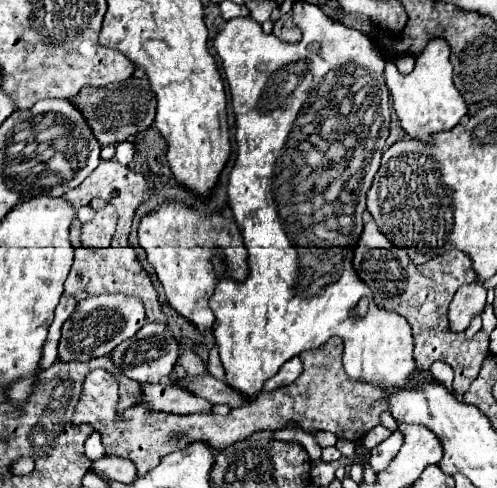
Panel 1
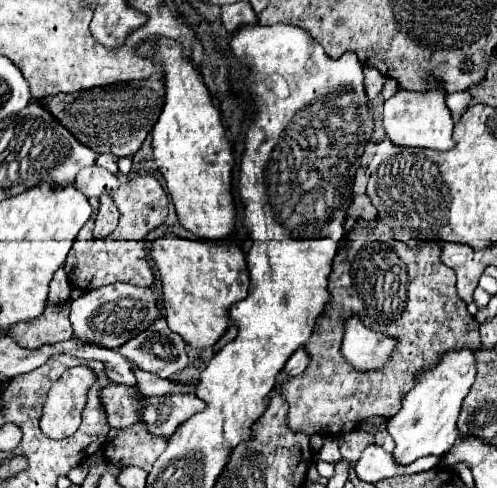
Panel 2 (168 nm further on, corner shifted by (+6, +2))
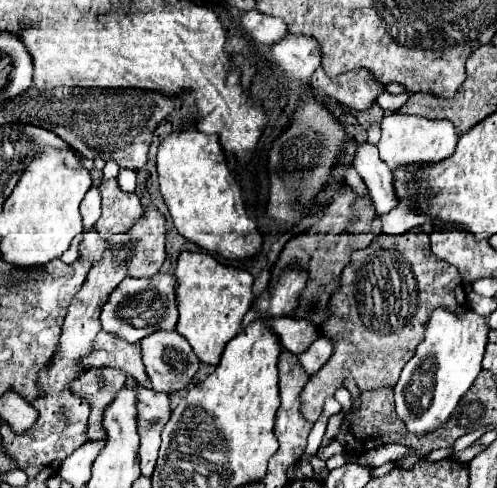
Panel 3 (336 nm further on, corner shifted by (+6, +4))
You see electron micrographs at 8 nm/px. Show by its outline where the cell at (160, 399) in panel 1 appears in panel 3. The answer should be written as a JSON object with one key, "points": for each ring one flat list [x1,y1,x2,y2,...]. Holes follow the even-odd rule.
{"points":[[90,368,84,376,74,380,72,392,82,396,90,402,92,412,88,420,88,438,90,440,104,440,106,428,102,424,102,416,110,402,118,396,127,375,116,368]]}

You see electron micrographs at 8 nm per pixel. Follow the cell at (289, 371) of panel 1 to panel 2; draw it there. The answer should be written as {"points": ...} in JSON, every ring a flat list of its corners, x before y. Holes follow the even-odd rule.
{"points":[[300,348,300,350,296,350,296,352,292,354,292,358,286,362,284,372,286,372,288,376,298,376,298,374,302,374,302,372,306,370,308,364,310,364,310,356,306,354,304,348]]}

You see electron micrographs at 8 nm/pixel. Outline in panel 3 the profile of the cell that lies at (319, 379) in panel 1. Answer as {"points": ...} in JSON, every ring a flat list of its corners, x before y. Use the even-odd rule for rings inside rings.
{"points":[[408,232,402,236,380,234,364,250,352,252,350,262,342,270,340,286,326,306,328,318,320,326,320,334,332,340,334,352,302,388,302,416,316,422,322,416,326,398,344,388,346,380,354,380,360,390,394,388,438,306,448,308,452,314,466,308,464,286,458,270,430,252,430,236,426,232]]}

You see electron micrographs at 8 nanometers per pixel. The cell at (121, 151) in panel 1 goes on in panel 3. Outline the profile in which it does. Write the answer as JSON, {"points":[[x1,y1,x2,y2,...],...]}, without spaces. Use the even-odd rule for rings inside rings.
{"points":[[120,168,118,184,120,184,122,190,134,190,134,186,136,186,136,172,128,170,128,168]]}

